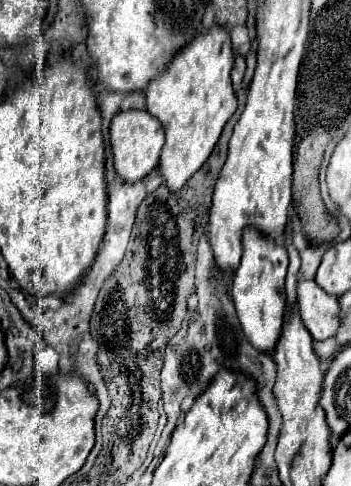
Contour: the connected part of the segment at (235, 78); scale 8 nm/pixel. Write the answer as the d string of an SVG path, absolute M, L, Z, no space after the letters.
M236 56L234 68L232 68L232 84L234 86L240 86L240 82L244 78L244 72L246 72L246 60L242 56Z

